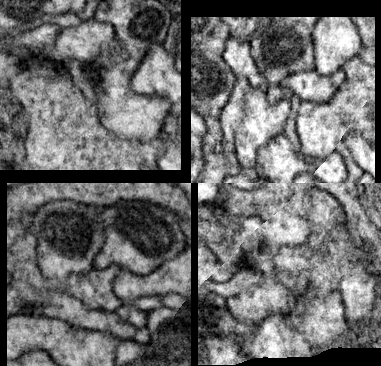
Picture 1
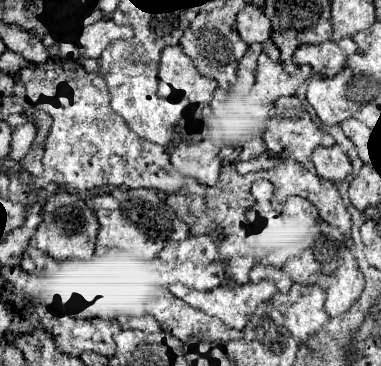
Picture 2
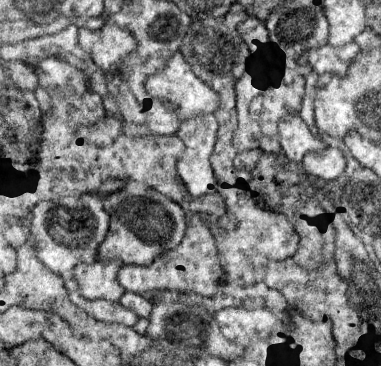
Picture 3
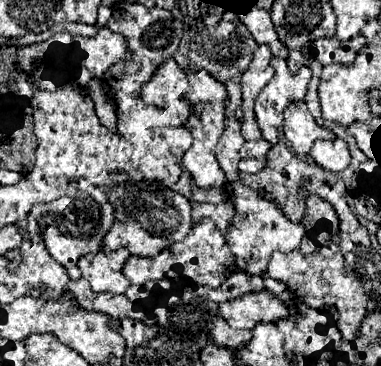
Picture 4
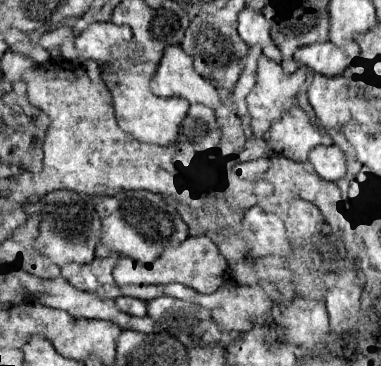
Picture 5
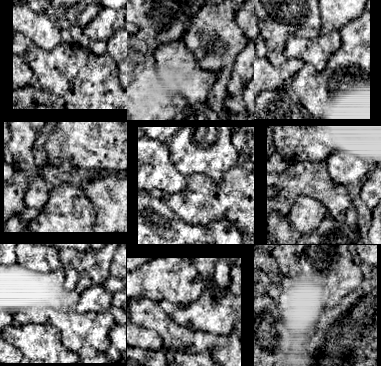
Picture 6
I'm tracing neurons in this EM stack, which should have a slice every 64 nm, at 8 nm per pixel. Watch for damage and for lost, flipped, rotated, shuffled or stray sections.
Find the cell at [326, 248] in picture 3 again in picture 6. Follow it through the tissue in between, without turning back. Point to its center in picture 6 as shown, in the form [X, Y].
[307, 212]

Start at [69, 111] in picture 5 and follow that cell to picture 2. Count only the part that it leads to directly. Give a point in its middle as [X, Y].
[89, 147]

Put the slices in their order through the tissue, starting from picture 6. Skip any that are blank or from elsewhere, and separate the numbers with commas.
6, 2, 5, 1, 4, 3

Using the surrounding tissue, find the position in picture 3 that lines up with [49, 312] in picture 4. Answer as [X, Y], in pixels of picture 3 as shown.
[43, 320]

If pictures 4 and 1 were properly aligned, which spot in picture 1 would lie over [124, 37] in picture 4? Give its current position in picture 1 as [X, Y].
[112, 27]

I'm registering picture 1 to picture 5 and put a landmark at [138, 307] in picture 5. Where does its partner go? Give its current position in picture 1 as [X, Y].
[136, 317]

